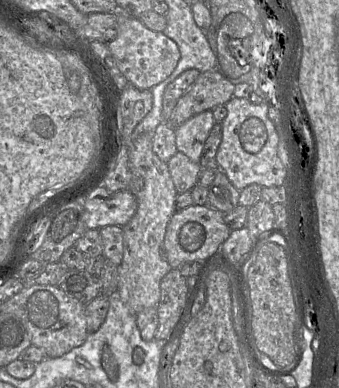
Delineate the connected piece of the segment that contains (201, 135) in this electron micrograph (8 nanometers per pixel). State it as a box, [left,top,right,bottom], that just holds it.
[175,110,215,163]

